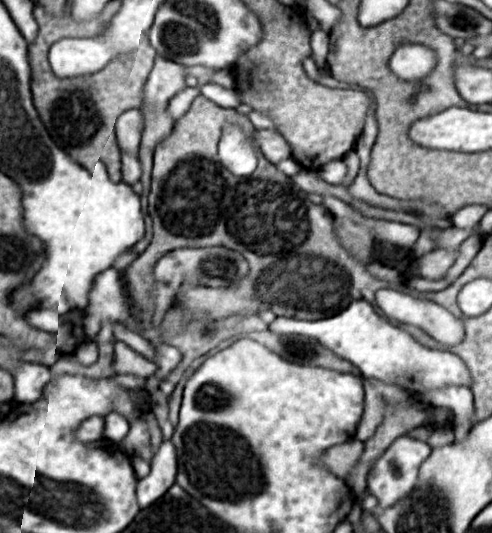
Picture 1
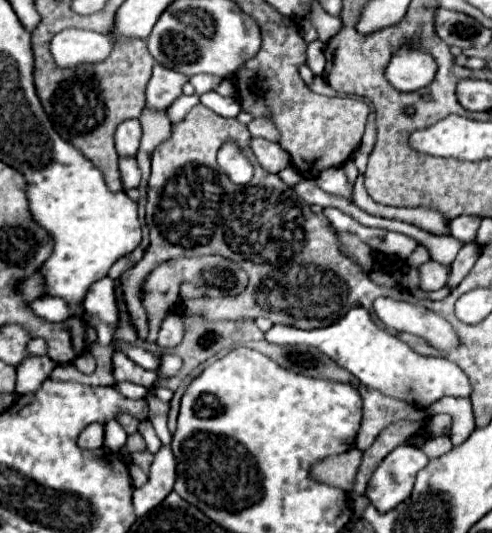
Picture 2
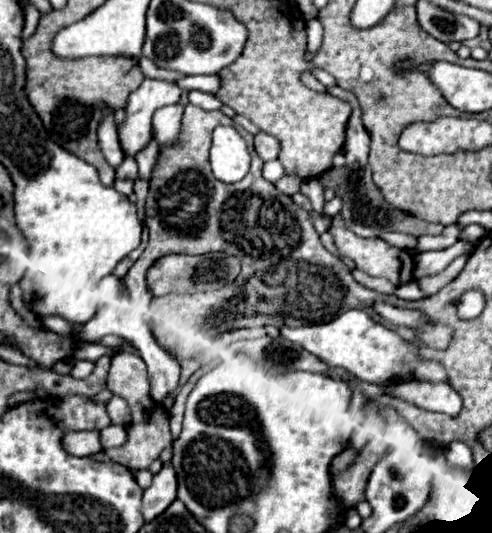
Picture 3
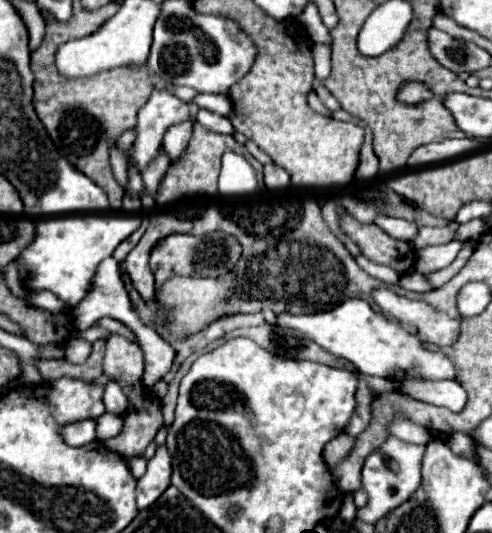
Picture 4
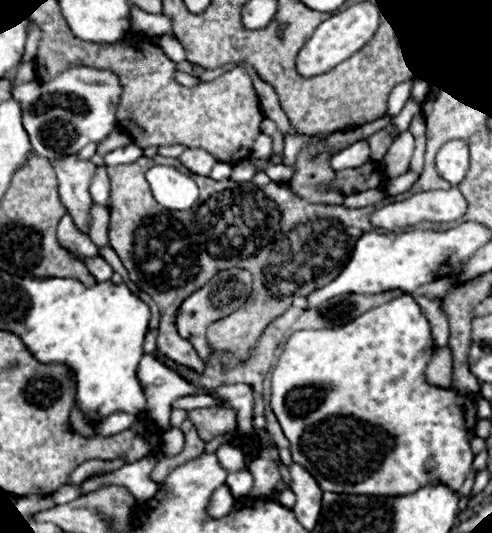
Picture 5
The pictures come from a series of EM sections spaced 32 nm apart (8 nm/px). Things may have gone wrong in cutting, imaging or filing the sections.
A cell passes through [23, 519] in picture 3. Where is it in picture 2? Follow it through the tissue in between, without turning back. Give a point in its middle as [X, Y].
[15, 476]

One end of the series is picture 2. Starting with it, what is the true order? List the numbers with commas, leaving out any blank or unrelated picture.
2, 1, 5, 4, 3

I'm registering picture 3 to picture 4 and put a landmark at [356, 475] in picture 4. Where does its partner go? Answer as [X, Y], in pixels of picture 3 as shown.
[363, 488]

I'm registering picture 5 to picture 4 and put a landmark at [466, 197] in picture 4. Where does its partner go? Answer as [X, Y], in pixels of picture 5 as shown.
[389, 87]

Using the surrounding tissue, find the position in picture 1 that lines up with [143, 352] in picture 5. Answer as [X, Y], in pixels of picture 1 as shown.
[114, 264]

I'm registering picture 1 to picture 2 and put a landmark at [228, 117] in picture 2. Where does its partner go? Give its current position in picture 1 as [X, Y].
[230, 108]

